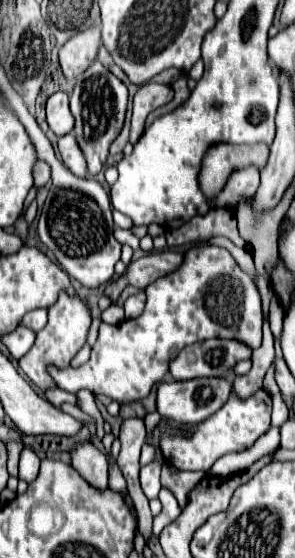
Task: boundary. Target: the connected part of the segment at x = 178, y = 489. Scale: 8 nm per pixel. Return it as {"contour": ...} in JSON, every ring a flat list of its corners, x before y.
{"contour":[[170,464,162,466,162,486,172,490,174,496,178,498,180,508,184,508,188,504,188,496,190,490,204,478,204,472,180,472]]}

